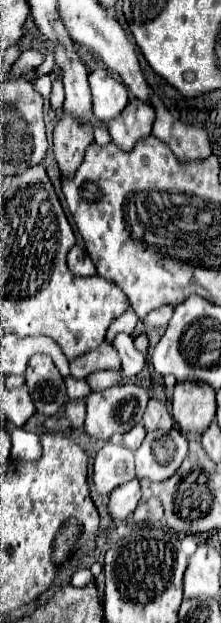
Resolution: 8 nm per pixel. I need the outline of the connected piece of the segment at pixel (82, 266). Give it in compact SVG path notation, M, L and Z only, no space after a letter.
M73 246L67 254L67 266L75 276L93 276L95 266L89 258L89 254L81 246Z

